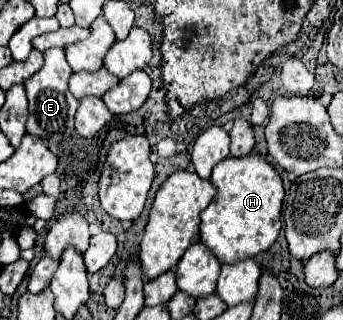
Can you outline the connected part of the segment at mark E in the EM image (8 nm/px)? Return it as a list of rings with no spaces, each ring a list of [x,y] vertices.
[[[52,47],[44,51],[42,69],[24,83],[30,103],[30,117],[26,121],[26,131],[52,145],[58,145],[60,141],[68,139],[74,133],[74,113],[78,109],[78,99],[68,91],[70,75],[72,69],[64,57],[64,49]]]

